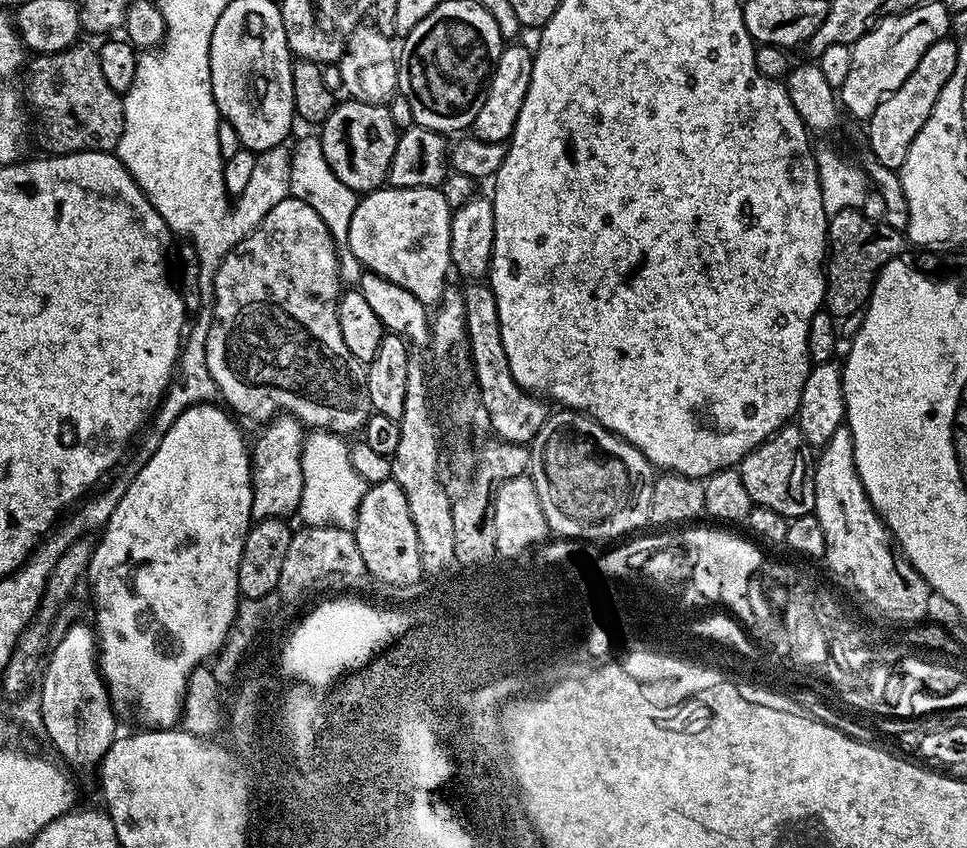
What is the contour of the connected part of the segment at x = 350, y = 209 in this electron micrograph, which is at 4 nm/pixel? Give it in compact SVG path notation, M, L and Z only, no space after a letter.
M317 135L302 137L291 151L291 190L290 194L297 200L304 201L326 223L331 232L337 251L348 249L350 218L353 217L358 199L357 193L338 181L337 176L330 170L322 152L320 139Z

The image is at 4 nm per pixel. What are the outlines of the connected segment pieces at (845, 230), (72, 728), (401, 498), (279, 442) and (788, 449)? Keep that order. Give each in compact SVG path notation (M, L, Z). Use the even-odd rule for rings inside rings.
M850 208L828 217L828 250L826 275L828 285L824 295L824 308L832 316L843 318L855 316L868 304L876 275L892 260L901 255L906 236L899 228L887 222L866 218L863 211Z
M73 624L61 640L51 645L46 656L48 665L40 680L38 703L42 732L48 735L49 742L60 752L76 752L78 763L95 765L118 739L117 713L108 698L108 685L100 675L96 633L86 625Z
M394 479L377 480L369 487L362 506L358 506L354 535L362 562L366 562L366 573L378 583L388 588L412 588L425 575L409 503Z
M279 415L265 423L260 437L250 448L252 461L252 519L257 520L283 520L299 513L300 499L302 498L302 458L301 448L304 444L306 429L299 420L292 416Z
M796 422L779 428L765 444L759 444L753 452L746 454L738 465L742 486L750 494L753 505L769 508L786 517L811 516L816 511L814 482L810 471L810 460L804 457L806 443Z

